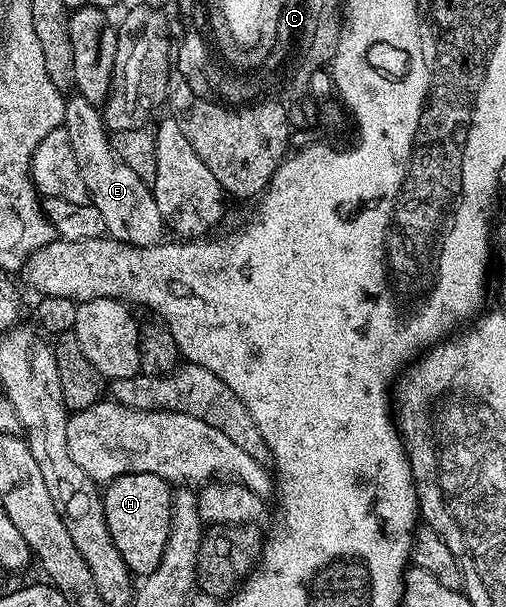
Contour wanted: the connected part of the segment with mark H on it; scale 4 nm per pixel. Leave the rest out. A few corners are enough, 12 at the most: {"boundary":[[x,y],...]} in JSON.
{"boundary":[[129,472],[105,485],[111,540],[138,578],[160,566],[171,485]]}

